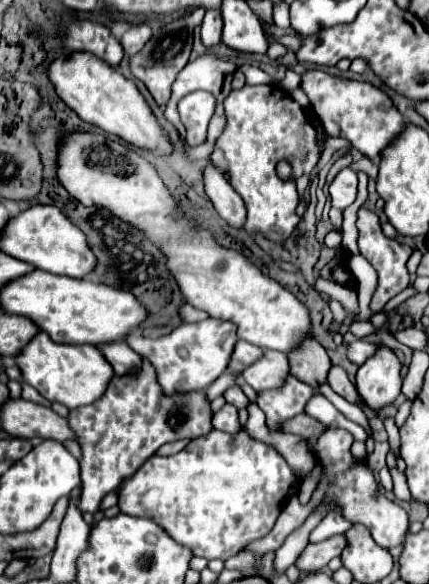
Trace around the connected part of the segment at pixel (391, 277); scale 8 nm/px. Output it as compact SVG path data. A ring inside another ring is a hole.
M360 210L356 224L358 224L358 230L360 230L358 250L360 250L360 254L374 266L374 270L376 270L376 274L378 274L378 286L376 286L376 290L374 290L374 294L372 294L370 308L372 308L374 312L380 312L390 298L394 298L398 292L402 292L402 290L408 286L406 262L408 262L408 258L412 256L412 248L406 246L406 244L400 244L398 240L386 238L386 236L382 234L378 216L372 214L370 210Z

